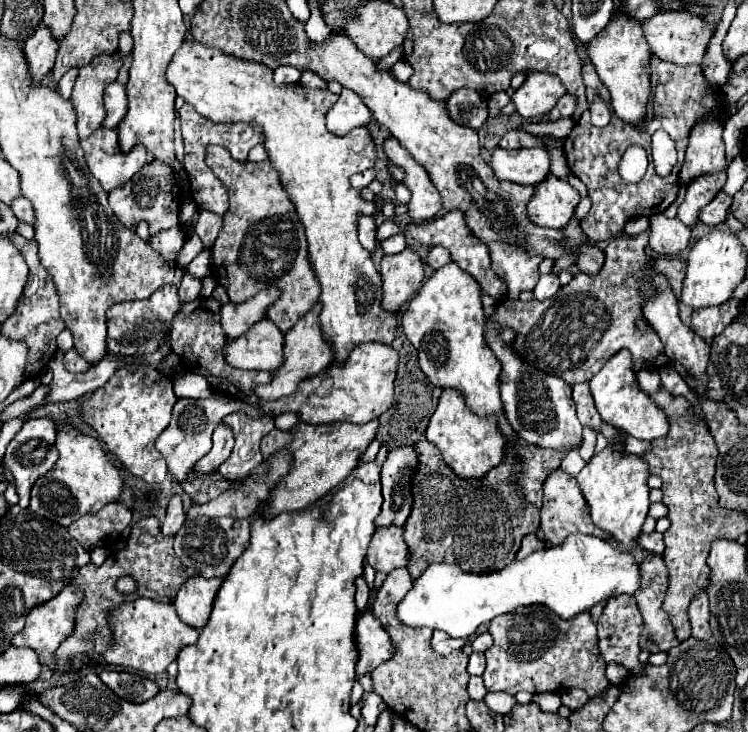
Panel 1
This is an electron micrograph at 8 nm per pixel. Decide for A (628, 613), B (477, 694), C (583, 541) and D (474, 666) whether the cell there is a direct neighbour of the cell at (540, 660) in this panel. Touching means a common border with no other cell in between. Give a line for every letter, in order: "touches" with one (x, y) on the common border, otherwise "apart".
A: touches (597, 645)
B: touches (484, 683)
C: touches (543, 606)
D: touches (486, 663)

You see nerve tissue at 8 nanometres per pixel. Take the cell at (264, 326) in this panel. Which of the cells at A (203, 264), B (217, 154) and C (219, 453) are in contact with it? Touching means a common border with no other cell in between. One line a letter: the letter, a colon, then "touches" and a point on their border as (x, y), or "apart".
A: apart
B: touches (276, 325)
C: apart

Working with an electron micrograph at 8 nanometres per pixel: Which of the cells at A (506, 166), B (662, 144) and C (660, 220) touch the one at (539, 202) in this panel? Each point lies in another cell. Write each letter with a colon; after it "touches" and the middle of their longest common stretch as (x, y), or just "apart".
A: touches (542, 180)
B: apart
C: apart

